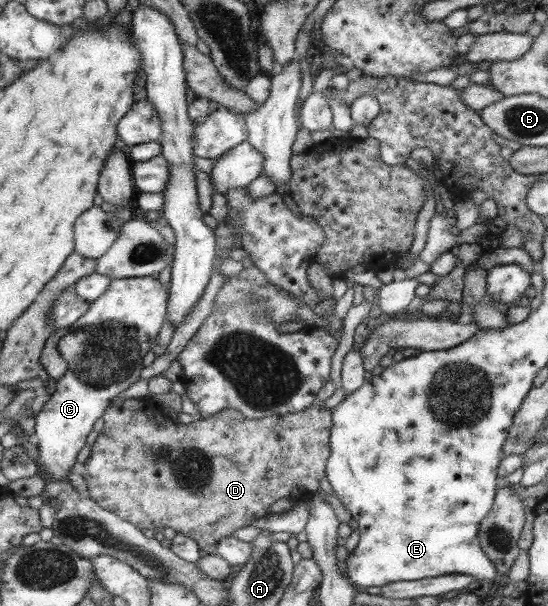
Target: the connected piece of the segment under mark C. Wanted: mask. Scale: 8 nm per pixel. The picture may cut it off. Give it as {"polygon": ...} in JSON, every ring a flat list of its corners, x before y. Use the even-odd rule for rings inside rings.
{"polygon":[[152,276,114,279,104,295,92,303,92,307,76,323,68,325,67,333,57,341,56,349,66,363,66,370,56,381,56,390,34,415,35,437,37,437,36,463,44,475,53,481,67,481,69,469,75,465,79,449,85,445,87,433,93,429,93,423,103,415,109,401,123,389,127,389,141,375,141,359,149,352,151,342,156,342,157,332,163,325,167,312,167,289]]}

